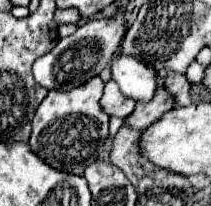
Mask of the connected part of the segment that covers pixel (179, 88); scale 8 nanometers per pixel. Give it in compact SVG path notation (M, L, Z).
M168 73L166 75L166 87L170 89L168 93L174 97L176 101L176 107L188 107L192 103L192 97L190 97L190 83L184 75L178 75L178 73Z

